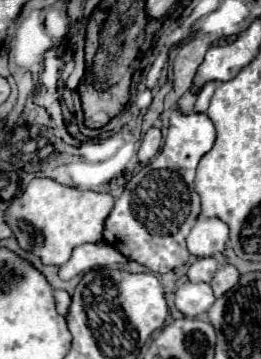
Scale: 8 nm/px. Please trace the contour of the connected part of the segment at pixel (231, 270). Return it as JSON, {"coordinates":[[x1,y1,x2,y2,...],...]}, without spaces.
{"coordinates":[[223,264,223,266,217,270,217,274,213,276,211,288,213,288,215,296,219,298,219,296,223,296,223,292,231,290,237,282,239,282,239,272,237,272,237,268,231,266,231,264]]}

